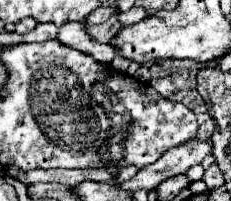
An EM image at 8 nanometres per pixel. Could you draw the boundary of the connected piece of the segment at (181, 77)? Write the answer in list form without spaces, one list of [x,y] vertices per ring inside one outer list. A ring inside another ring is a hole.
[[[159,60],[157,64],[151,66],[151,86],[161,92],[161,96],[185,104],[189,110],[195,112],[197,122],[199,122],[199,132],[197,140],[209,142],[215,122],[209,116],[209,110],[203,102],[203,98],[197,92],[195,86],[195,76],[201,64],[195,60]]]

